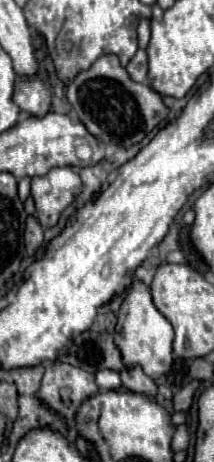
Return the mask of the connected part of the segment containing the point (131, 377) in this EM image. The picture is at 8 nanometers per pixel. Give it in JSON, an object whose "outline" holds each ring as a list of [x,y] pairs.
{"outline":[[[140,367],[122,369],[122,385],[130,391],[140,391],[140,395],[156,397],[156,383],[148,375],[144,375]]]}

